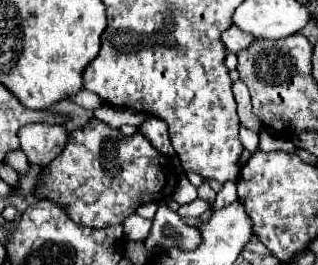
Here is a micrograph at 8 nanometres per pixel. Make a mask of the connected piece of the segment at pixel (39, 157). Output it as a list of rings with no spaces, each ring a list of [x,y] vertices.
[[[34,124],[34,126],[24,126],[18,132],[18,138],[20,138],[20,148],[28,156],[28,162],[46,168],[58,154],[62,154],[70,134],[62,126]]]

